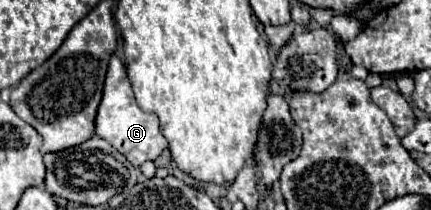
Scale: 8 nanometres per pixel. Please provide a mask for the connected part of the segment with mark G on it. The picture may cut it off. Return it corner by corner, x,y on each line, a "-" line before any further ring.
112,54
110,64
108,64
108,74
104,80
104,90
102,90
102,102
96,112
94,134
108,140
120,154
128,158
128,162
134,168
140,168
140,164
144,164
146,160
156,160
164,150
168,150
168,142
160,132
158,116
140,110
140,106
136,104
130,80
126,76
126,68
116,54

